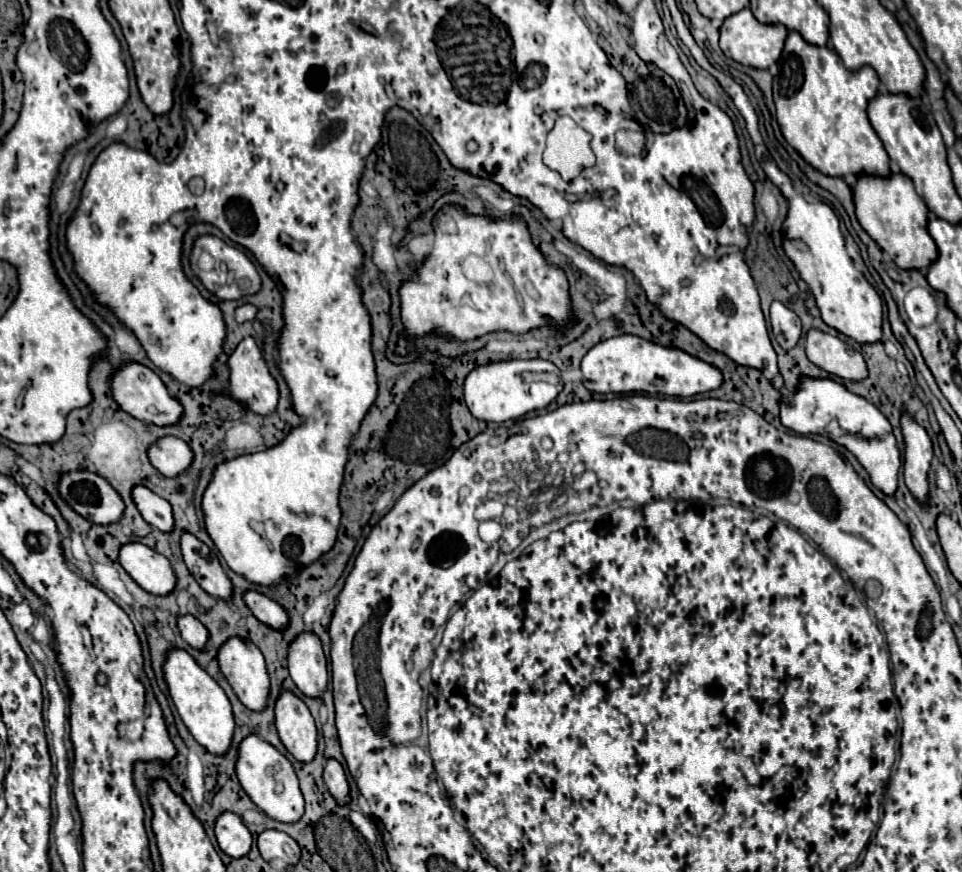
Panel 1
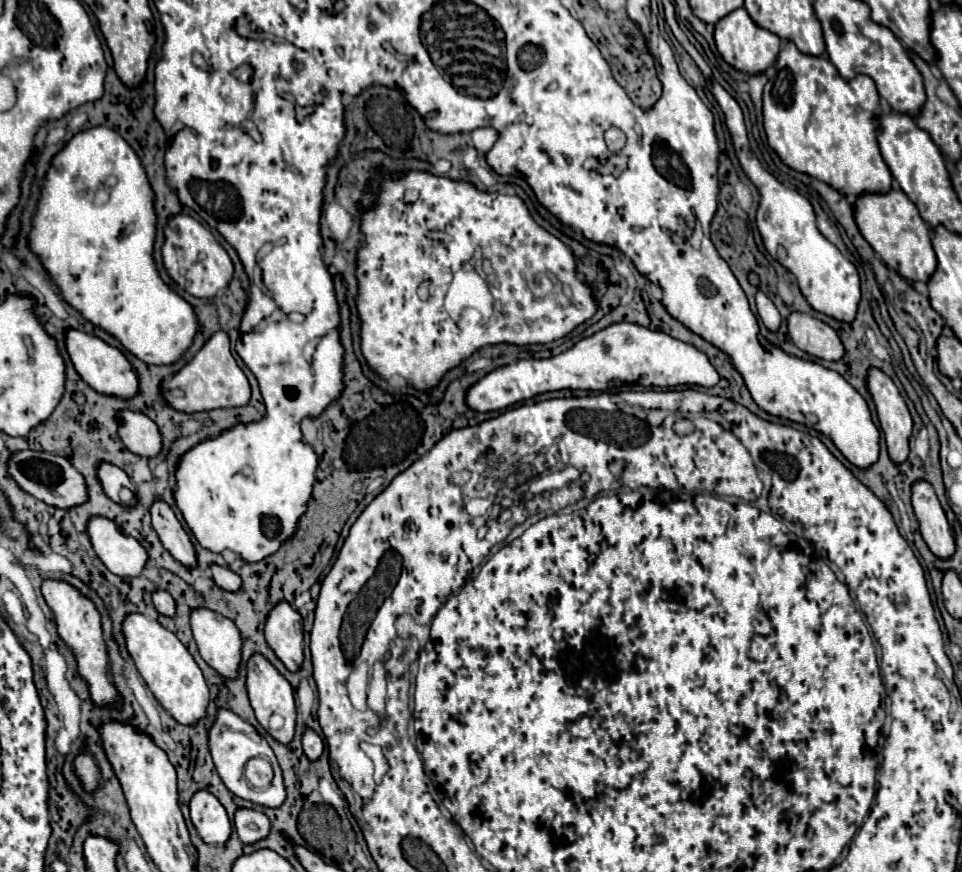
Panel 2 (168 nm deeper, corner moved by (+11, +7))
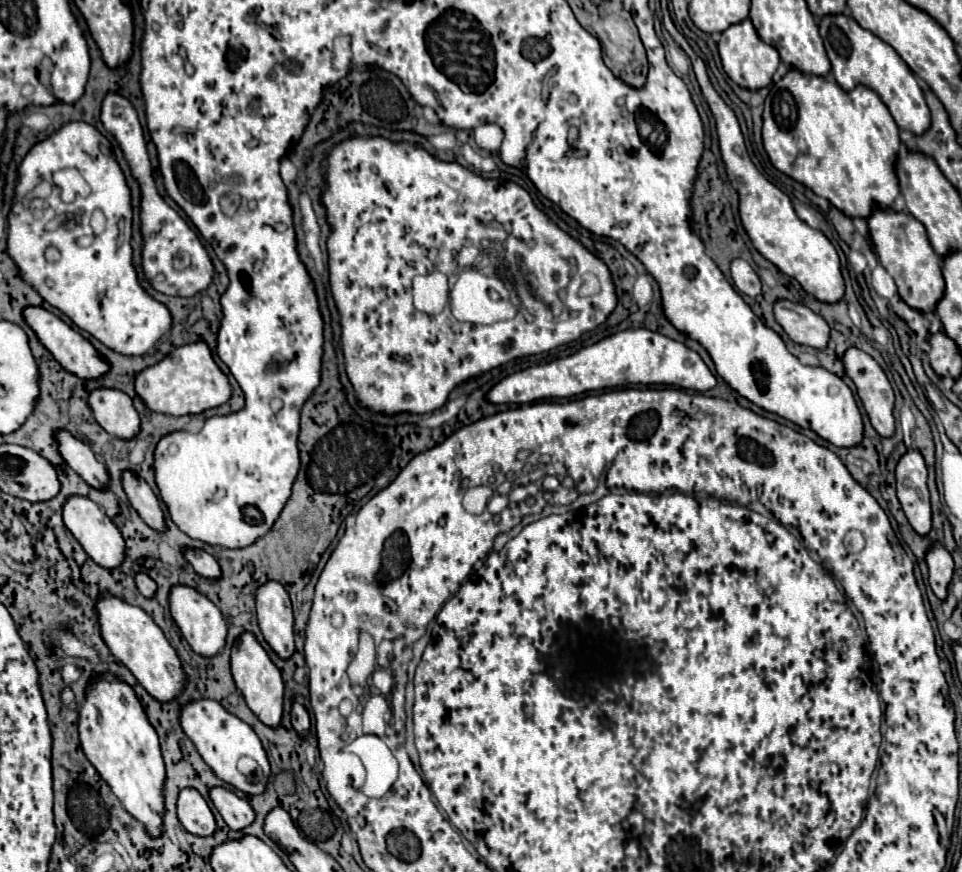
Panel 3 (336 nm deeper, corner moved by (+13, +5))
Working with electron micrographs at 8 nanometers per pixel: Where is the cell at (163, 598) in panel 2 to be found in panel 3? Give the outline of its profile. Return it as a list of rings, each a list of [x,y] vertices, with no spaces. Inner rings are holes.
[[[144,572],[134,574],[134,582],[136,582],[136,586],[138,586],[138,590],[140,590],[142,596],[146,596],[146,598],[152,598],[154,596],[156,584],[154,584],[154,580],[148,574],[144,574]]]

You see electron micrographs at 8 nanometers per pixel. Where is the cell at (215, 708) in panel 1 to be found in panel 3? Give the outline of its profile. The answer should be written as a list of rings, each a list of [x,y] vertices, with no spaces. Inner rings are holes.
[[[100,594],[96,602],[96,614],[100,624],[100,634],[110,652],[136,676],[136,680],[148,690],[150,696],[154,696],[160,702],[172,700],[180,694],[186,676],[182,674],[180,660],[176,656],[176,650],[166,642],[166,636],[154,620],[138,606],[132,606],[112,594]]]

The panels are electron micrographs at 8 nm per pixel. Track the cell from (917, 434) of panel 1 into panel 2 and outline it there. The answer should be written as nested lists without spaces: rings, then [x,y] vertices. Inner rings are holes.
[[[870,368],[868,372],[868,390],[878,410],[890,460],[898,466],[906,462],[910,454],[910,436],[914,426],[910,410],[894,382],[878,368]]]

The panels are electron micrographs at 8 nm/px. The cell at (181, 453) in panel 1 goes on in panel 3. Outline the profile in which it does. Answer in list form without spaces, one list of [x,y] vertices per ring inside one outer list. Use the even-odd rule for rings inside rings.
[[[96,388],[88,394],[88,404],[94,420],[112,436],[130,440],[140,432],[140,418],[134,404],[122,390]]]

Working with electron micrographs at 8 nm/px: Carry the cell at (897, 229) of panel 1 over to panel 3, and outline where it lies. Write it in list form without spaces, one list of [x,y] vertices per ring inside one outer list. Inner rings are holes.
[[[874,208],[872,216],[868,218],[870,236],[876,246],[876,256],[886,272],[894,278],[898,286],[900,298],[918,312],[934,312],[936,304],[944,296],[944,282],[942,282],[942,260],[932,250],[924,226],[902,212],[886,212]]]

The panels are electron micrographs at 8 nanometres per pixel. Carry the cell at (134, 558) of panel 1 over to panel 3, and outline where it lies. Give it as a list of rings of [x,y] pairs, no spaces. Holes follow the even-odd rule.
[[[68,496],[64,506],[62,506],[62,520],[66,528],[72,532],[72,536],[78,540],[78,544],[84,548],[84,552],[100,566],[104,568],[114,568],[122,564],[124,558],[124,538],[120,530],[114,526],[114,522],[104,514],[100,506],[96,506],[90,498],[86,496]]]

